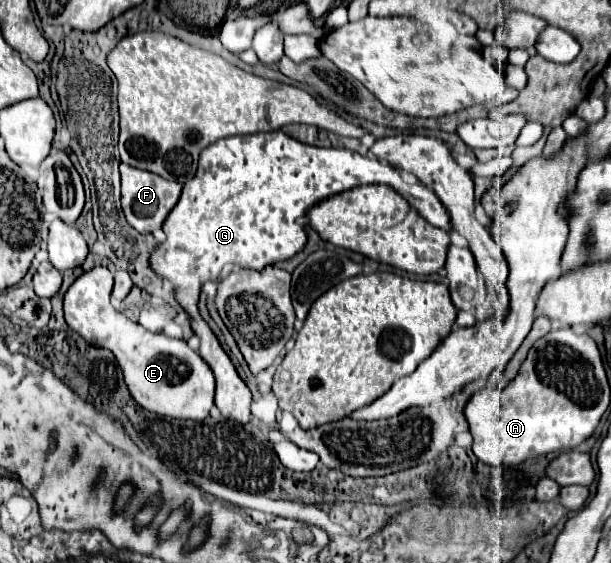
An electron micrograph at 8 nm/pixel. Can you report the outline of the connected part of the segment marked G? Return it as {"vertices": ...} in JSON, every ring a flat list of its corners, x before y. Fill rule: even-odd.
{"vertices":[[271,131,225,137,201,153,195,177,183,185,175,211,163,223,167,241,153,251,151,267,157,275,173,283,175,297,193,319,193,331,201,339,199,353,215,373,215,405,225,419,249,423,251,391,237,375,213,331,199,317,197,297,201,283,215,281,227,263,263,269,265,265,293,257,307,241,303,225,295,221,321,199,367,183,393,187,425,221,445,231,451,229,445,207,429,187,419,183,409,185,403,181,399,169,351,149,311,147,287,137,283,131]]}

